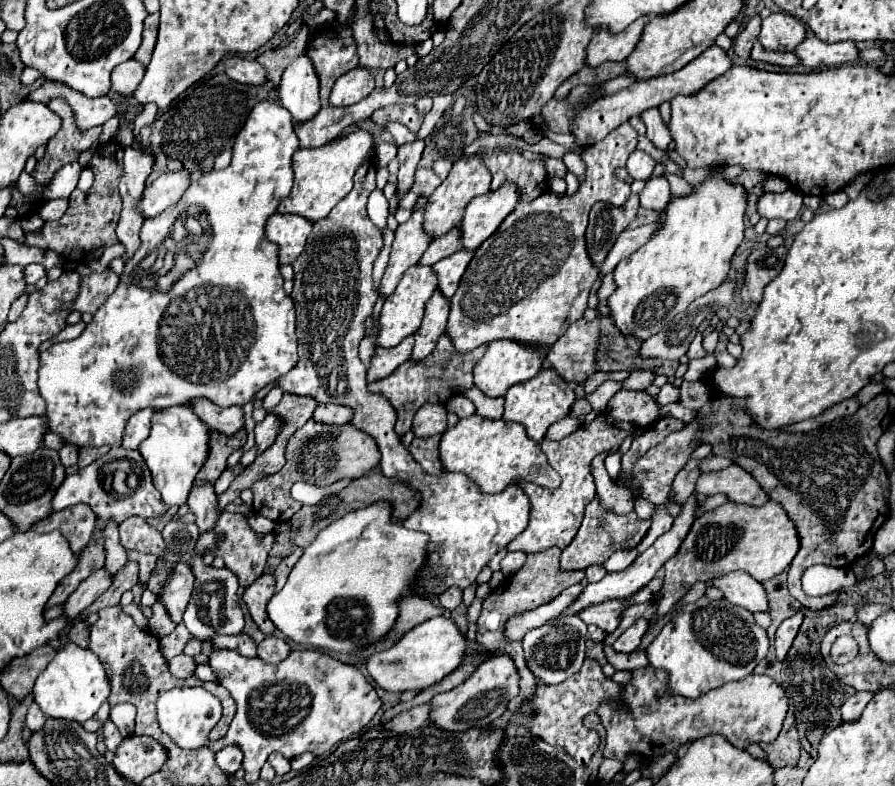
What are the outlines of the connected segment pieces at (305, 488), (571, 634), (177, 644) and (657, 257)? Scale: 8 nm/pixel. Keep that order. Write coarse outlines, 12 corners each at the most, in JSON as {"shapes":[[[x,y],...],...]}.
{"shapes":[[[344,479],[319,487],[301,481],[291,488],[291,496],[307,505],[340,492],[352,482]],[[559,616],[523,638],[535,678],[551,686],[585,660],[587,626]],[[180,622],[160,639],[167,661],[183,653],[193,636]],[[747,190],[673,196],[613,272],[615,326],[647,340],[727,278]]]}

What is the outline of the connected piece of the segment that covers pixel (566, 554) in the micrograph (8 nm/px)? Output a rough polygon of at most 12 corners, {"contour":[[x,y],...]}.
{"contour":[[595,498],[563,548],[561,568],[603,564],[635,548],[651,522],[607,512]]}

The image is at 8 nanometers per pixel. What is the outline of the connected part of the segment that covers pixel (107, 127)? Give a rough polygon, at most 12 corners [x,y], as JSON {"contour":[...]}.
{"contour":[[112,117],[102,126],[100,145],[111,140],[117,131],[118,117]]}

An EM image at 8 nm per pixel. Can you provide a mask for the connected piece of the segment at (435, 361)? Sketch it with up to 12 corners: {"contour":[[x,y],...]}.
{"contour":[[443,334],[425,360],[369,384],[397,410],[399,436],[425,402],[473,388],[487,344],[457,352]]}

